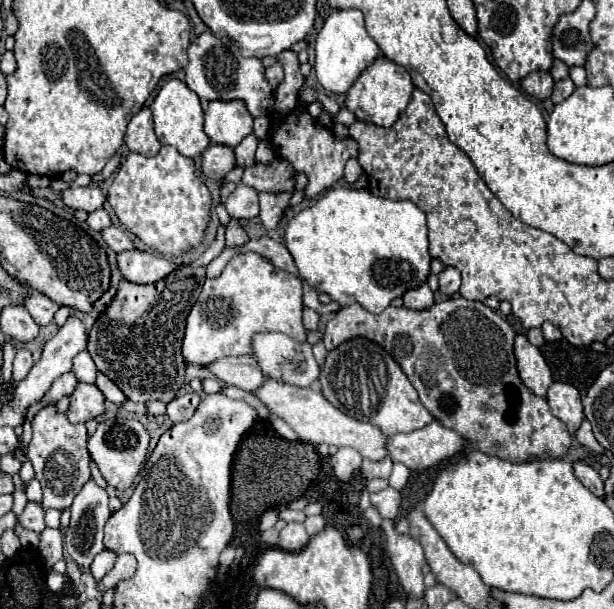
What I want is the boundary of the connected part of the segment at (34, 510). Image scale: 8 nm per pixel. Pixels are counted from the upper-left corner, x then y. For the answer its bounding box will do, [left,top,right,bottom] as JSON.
[20,502,46,532]

